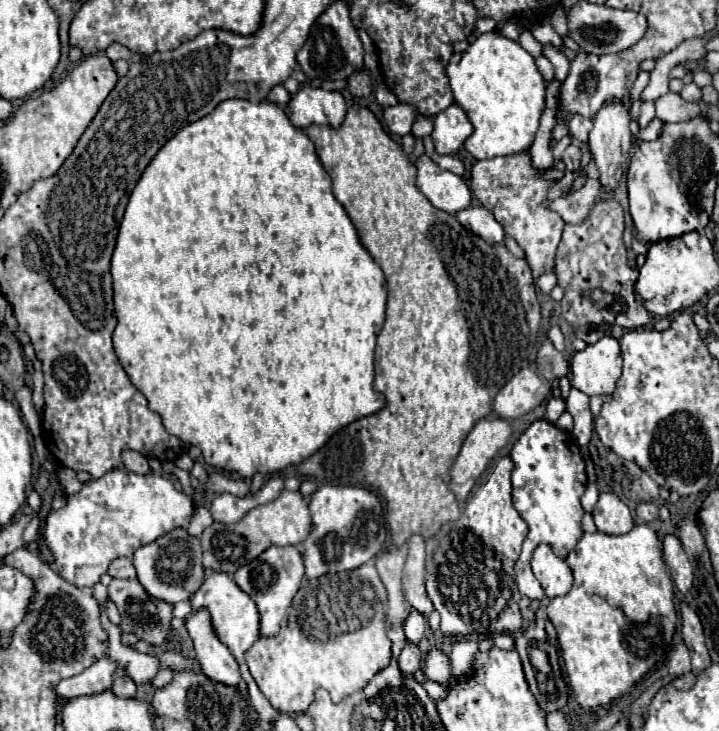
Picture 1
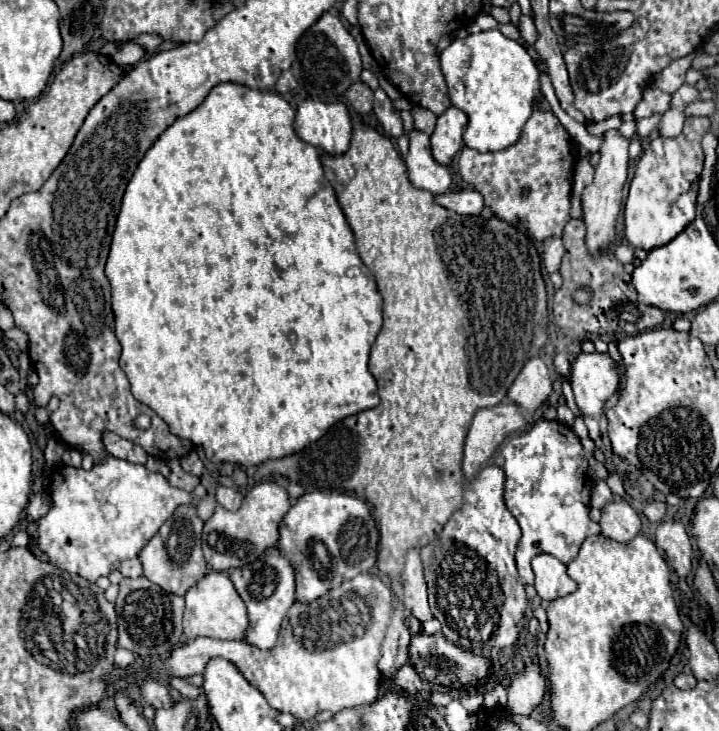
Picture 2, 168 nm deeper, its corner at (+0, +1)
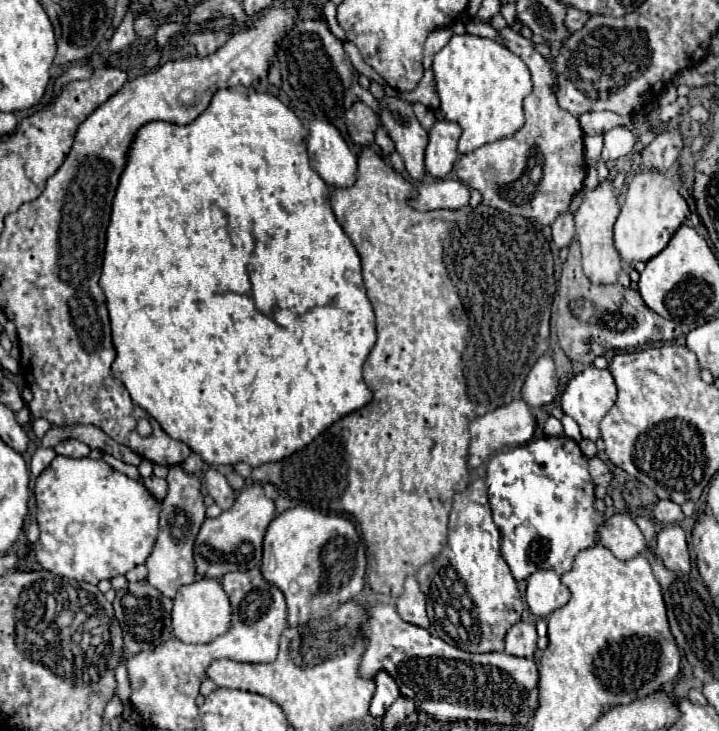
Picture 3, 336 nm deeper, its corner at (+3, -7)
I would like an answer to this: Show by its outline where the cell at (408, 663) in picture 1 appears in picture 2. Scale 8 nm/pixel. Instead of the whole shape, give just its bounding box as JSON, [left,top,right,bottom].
[395,662,423,692]

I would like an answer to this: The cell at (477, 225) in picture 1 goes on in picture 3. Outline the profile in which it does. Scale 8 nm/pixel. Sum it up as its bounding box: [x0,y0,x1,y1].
[408,180,470,210]

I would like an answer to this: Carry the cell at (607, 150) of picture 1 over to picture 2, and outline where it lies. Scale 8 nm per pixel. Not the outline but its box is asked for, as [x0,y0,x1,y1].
[581,130,629,254]

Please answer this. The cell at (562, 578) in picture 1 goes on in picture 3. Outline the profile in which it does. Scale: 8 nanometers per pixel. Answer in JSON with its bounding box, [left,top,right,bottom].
[526,570,570,618]

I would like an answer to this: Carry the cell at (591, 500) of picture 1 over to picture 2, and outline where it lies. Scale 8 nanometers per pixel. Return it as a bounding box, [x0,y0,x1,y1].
[591,480,613,508]

